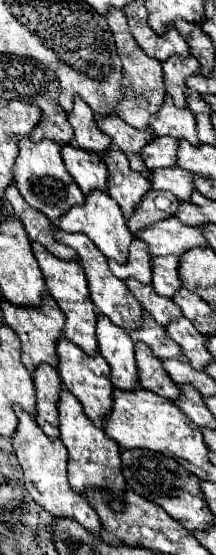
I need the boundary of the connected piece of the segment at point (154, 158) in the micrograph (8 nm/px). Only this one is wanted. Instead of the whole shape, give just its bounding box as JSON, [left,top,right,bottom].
[142,136,178,168]

